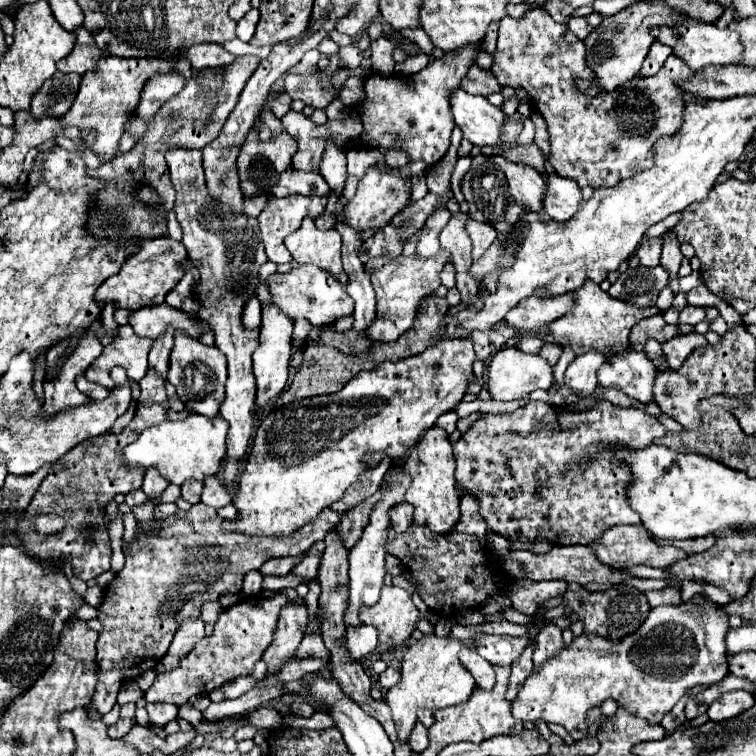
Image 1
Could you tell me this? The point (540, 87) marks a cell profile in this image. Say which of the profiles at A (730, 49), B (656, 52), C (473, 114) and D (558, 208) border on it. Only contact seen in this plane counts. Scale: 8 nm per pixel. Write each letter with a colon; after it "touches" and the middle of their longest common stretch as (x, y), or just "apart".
A: touches (684, 61)
B: touches (657, 70)
C: apart
D: touches (569, 178)

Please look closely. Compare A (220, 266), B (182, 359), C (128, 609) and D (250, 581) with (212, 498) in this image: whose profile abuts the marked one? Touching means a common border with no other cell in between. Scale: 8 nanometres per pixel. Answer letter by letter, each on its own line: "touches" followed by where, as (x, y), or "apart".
A: touches (224, 485)
B: apart
C: touches (207, 505)
D: apart

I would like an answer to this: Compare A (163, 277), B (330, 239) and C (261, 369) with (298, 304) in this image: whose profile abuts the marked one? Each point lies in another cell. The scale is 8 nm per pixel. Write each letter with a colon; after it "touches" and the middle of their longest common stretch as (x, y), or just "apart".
A: apart
B: touches (324, 270)
C: touches (281, 310)

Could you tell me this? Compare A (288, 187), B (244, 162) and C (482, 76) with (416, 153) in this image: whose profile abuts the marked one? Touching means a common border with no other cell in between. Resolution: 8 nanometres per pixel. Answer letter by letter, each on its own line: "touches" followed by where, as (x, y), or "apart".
A: touches (304, 171)
B: touches (293, 139)
C: touches (465, 74)

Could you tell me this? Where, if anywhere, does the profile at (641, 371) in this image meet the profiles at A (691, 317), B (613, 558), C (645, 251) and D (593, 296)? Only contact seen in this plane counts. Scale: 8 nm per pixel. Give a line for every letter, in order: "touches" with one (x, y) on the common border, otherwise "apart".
A: apart
B: apart
C: apart
D: touches (617, 352)

